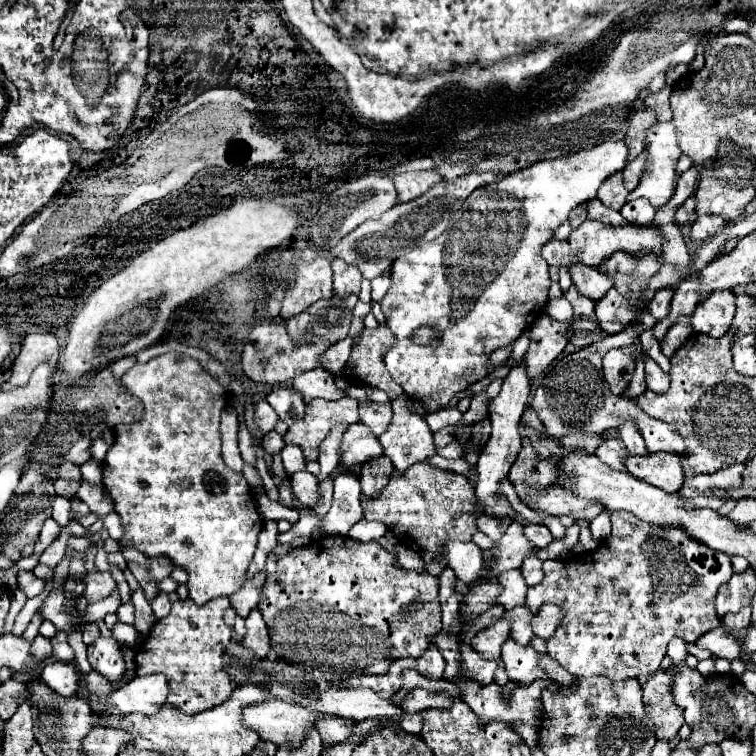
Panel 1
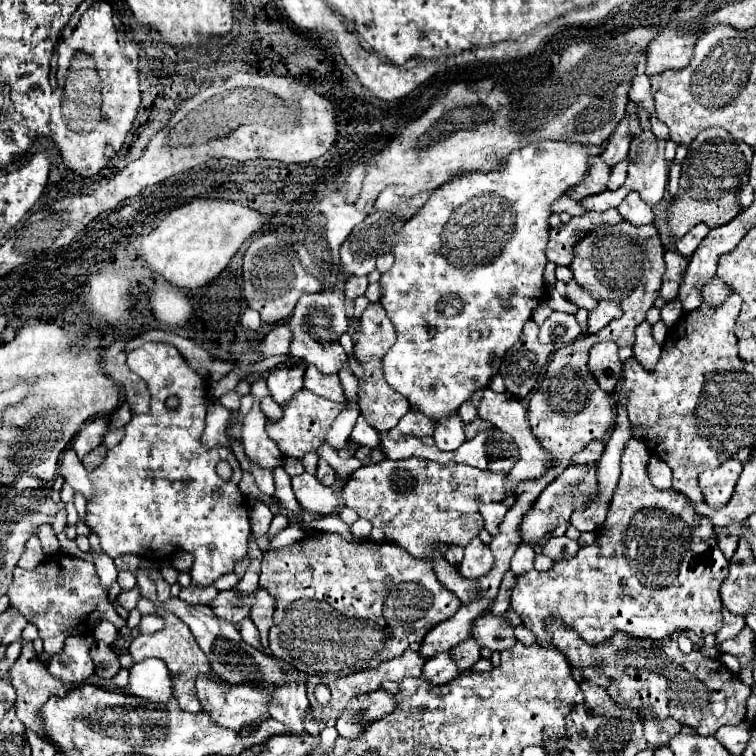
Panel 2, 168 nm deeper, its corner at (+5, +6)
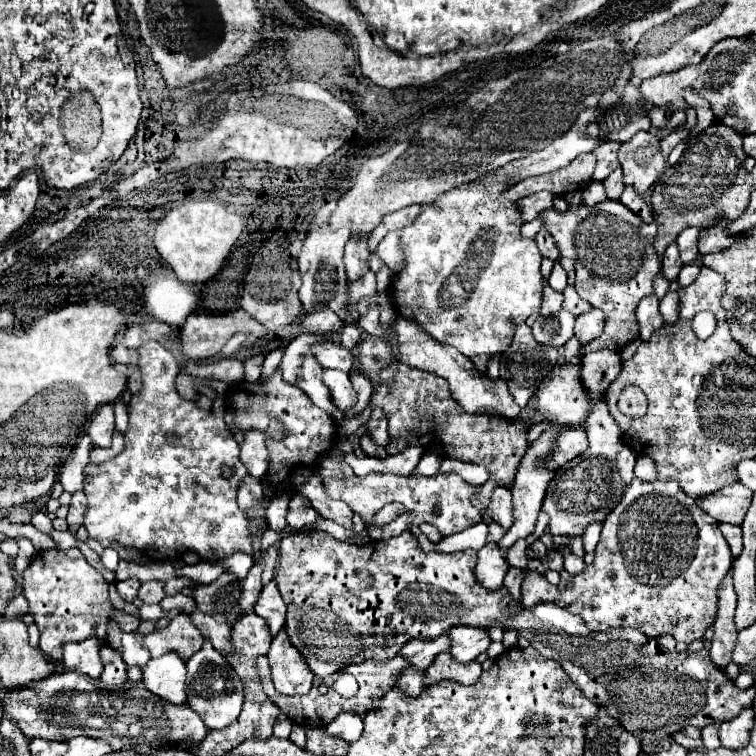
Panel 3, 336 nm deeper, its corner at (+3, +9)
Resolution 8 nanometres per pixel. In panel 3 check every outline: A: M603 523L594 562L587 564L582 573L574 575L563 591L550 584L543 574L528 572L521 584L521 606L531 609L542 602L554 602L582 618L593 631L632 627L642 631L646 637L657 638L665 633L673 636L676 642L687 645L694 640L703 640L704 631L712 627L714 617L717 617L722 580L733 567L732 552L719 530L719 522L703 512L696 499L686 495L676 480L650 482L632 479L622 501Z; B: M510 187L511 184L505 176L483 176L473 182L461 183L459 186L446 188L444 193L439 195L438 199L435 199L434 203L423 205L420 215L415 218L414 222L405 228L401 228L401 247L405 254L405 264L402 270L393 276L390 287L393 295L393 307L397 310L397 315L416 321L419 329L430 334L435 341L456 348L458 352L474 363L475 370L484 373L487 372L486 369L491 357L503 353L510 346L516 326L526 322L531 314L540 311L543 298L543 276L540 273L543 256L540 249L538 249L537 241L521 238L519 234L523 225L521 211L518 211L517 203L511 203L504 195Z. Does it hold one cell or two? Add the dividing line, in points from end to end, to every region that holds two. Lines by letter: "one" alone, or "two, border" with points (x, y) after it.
A: one
B: one

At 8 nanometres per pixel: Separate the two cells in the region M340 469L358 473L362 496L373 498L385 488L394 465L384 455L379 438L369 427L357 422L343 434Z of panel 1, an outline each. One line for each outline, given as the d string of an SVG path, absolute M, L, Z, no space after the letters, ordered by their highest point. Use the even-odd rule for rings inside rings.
M360 422L354 423L343 434L340 469L360 474L362 463L383 454L379 438L369 427Z
M384 454L362 463L359 474L362 496L373 498L379 495L389 481L392 471L394 465Z

